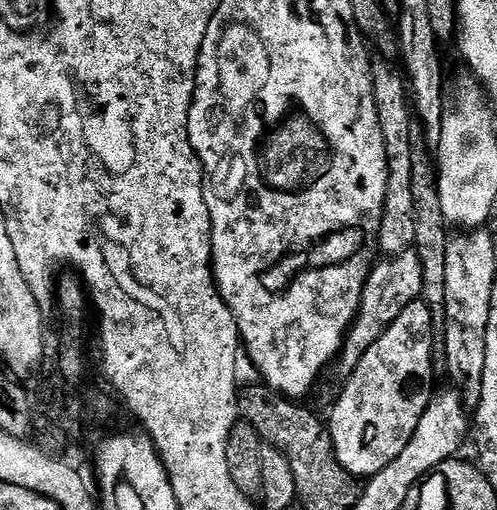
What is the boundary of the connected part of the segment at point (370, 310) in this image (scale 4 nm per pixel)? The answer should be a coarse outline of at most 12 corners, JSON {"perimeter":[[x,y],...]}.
{"perimeter":[[413,249],[372,266],[333,371],[346,381],[383,328],[420,302]]}

